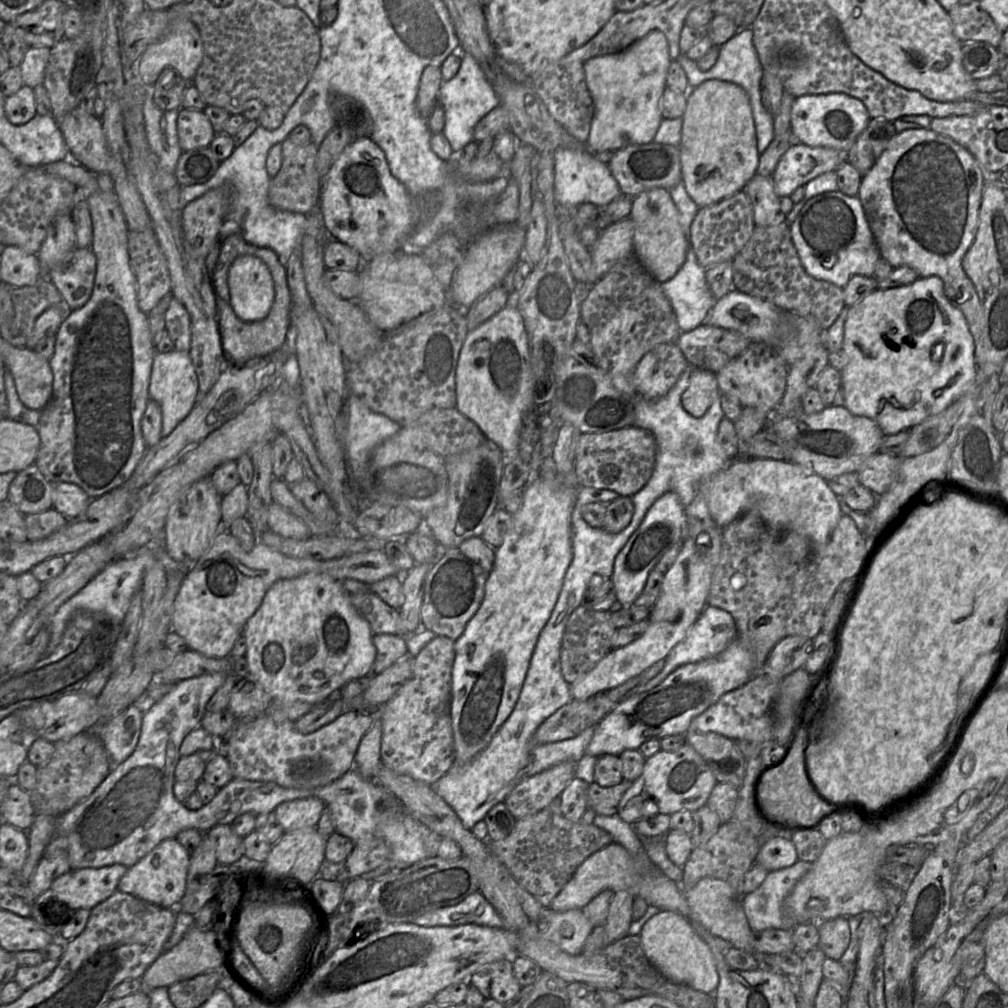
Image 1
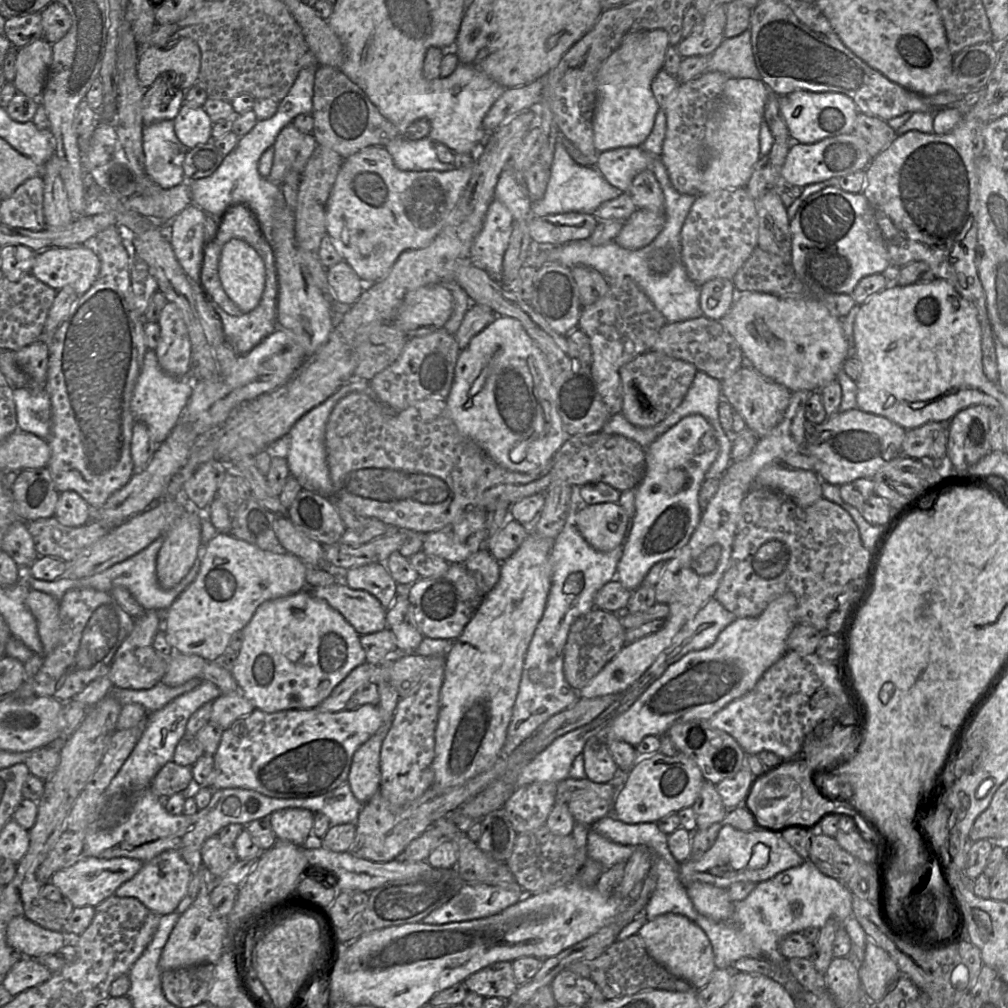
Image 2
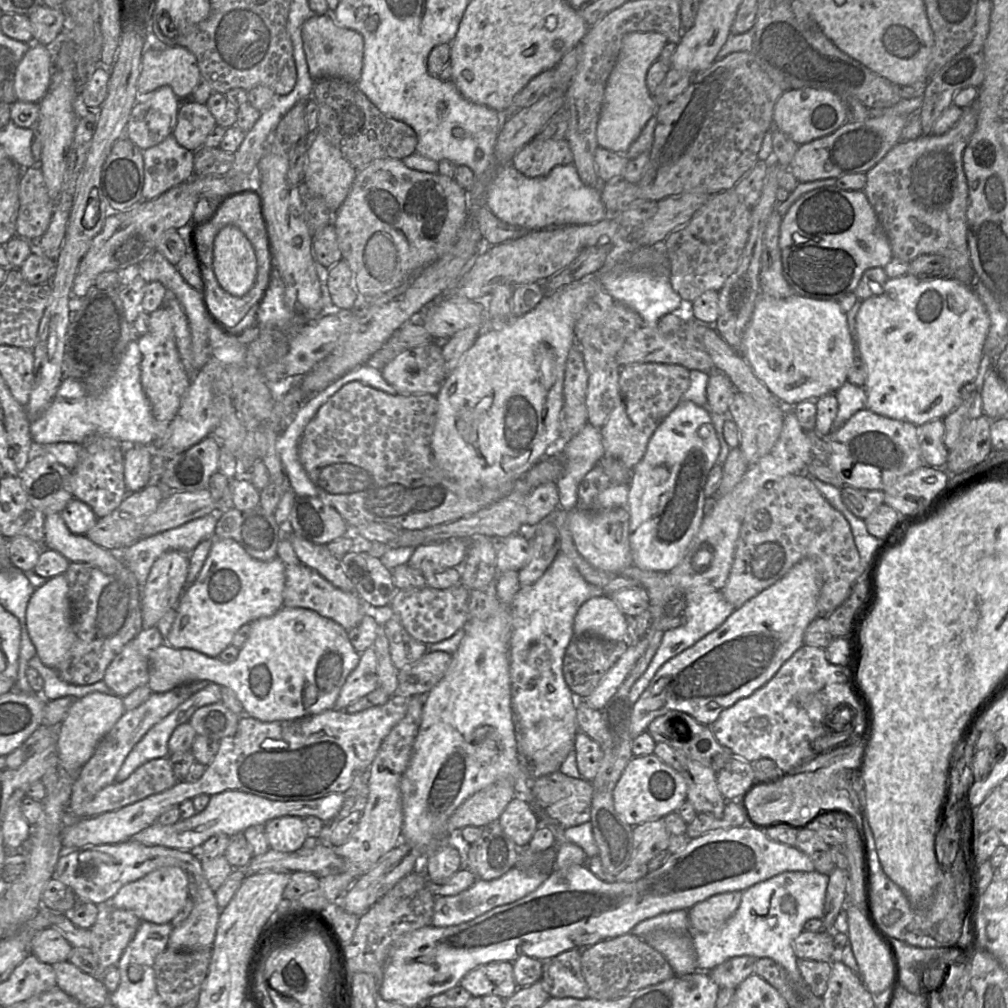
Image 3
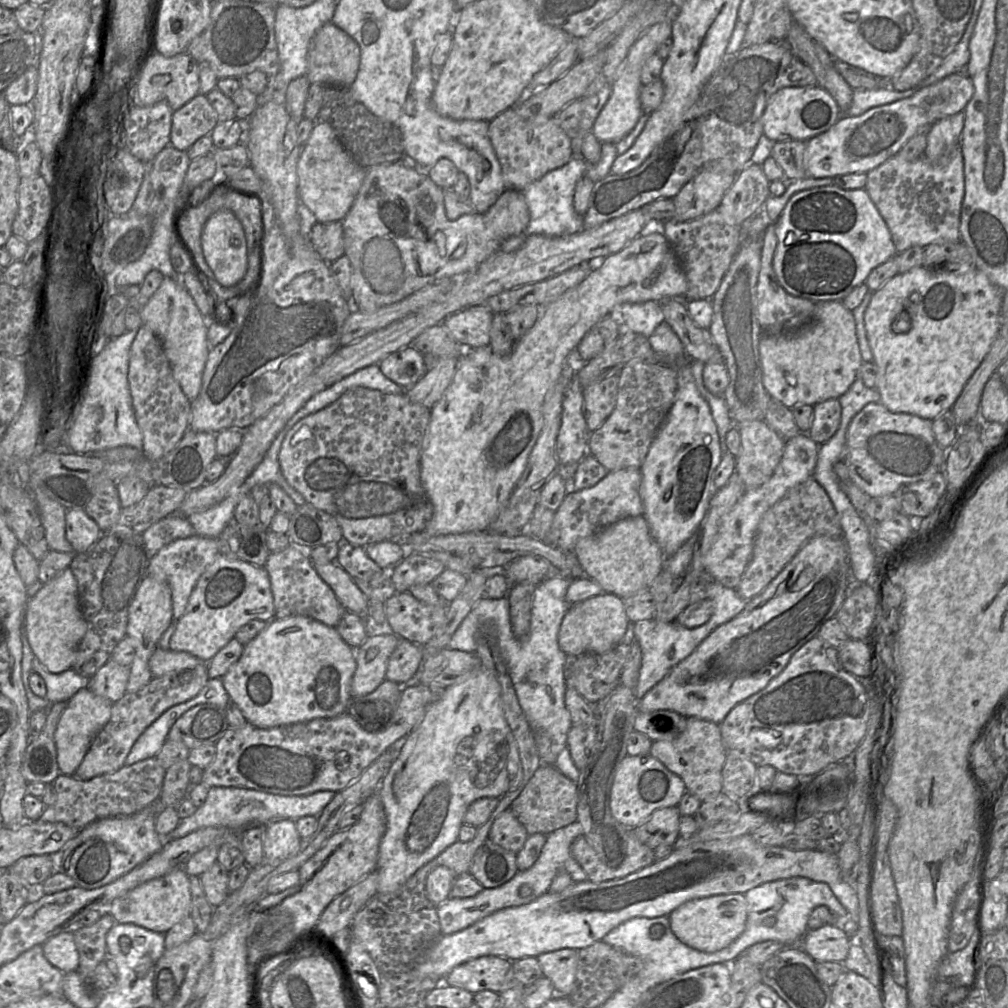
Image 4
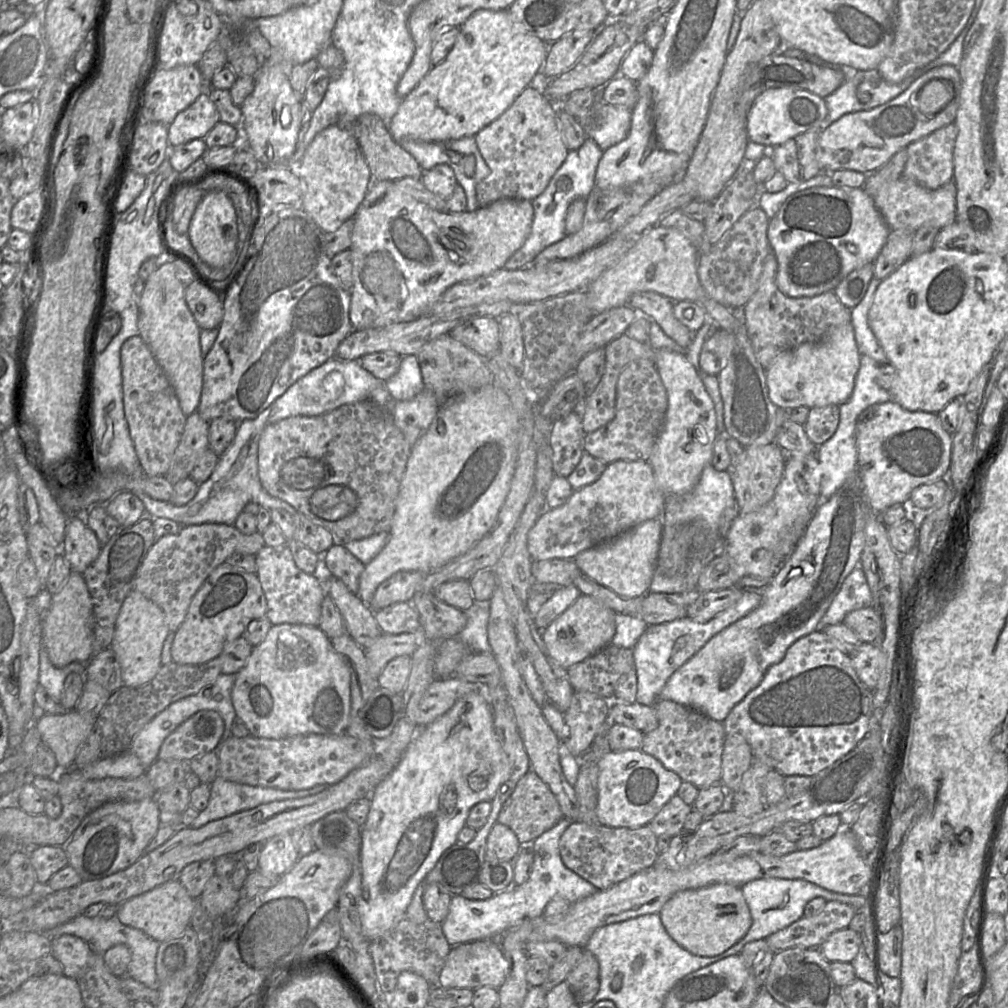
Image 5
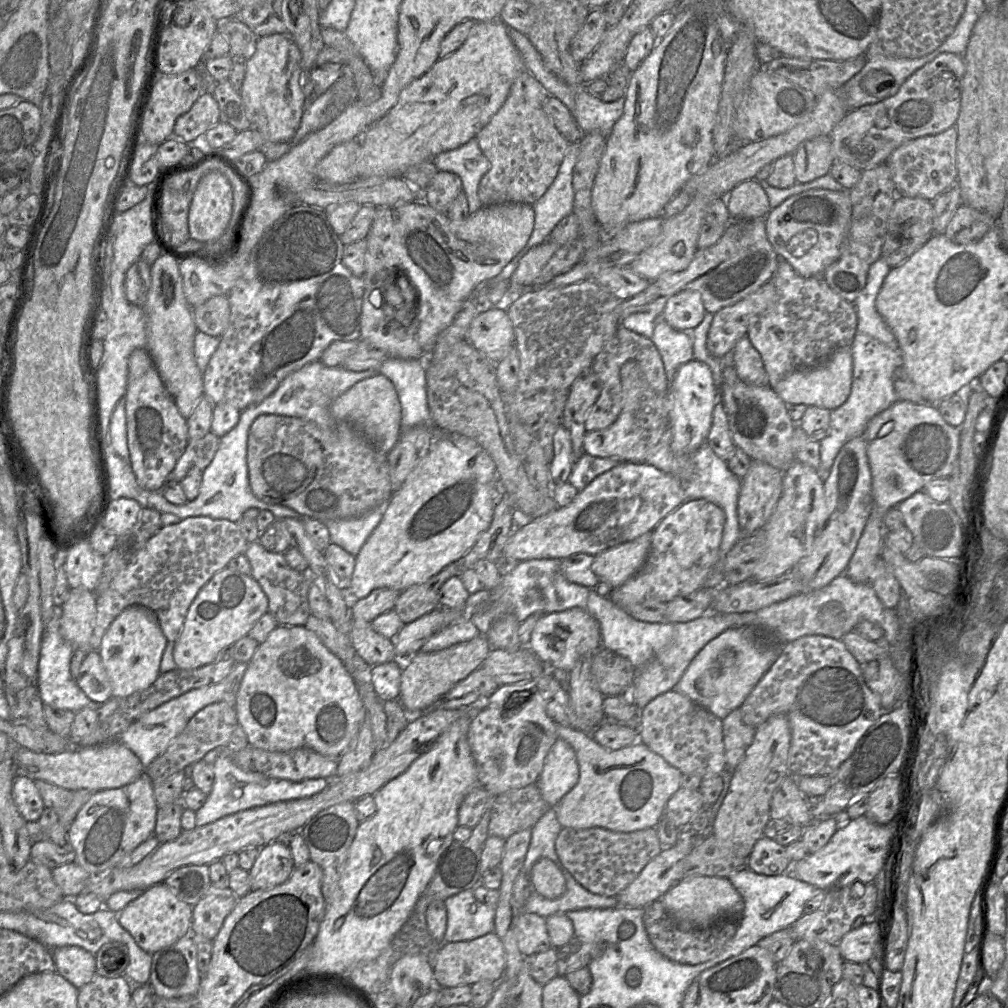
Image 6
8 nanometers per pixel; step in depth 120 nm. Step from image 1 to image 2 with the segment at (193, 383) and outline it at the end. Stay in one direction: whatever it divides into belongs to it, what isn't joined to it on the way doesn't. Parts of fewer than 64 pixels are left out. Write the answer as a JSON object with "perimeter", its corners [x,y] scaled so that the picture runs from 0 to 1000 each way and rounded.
{"perimeter":[[[147,347],[133,385],[130,407],[135,419],[142,419],[147,425],[150,437],[158,441],[179,418],[190,389],[191,377],[188,372],[185,375],[168,372],[158,362],[154,348]]]}

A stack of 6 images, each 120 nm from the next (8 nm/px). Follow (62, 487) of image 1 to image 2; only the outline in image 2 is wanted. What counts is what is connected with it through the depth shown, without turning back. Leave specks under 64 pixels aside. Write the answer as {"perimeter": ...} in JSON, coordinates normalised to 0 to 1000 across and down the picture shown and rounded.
{"perimeter":[[[68,486],[60,489],[54,512],[63,521],[78,523],[89,517],[91,509],[92,505],[84,495]]]}

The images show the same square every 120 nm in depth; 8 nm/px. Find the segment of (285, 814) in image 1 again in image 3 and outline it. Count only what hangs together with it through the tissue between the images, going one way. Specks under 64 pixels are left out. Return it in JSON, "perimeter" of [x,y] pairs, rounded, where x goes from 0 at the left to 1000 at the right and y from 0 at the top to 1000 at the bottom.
{"perimeter":[[[280,810],[263,817],[267,841],[276,845],[290,846],[302,839],[306,831],[301,812]]]}

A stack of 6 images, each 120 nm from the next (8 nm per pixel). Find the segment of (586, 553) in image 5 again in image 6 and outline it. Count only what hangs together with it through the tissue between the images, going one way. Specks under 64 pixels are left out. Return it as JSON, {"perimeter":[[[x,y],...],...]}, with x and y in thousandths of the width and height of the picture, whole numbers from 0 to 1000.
{"perimeter":[[[647,528],[608,542],[589,552],[587,565],[597,581],[611,583],[639,560],[646,542]]]}

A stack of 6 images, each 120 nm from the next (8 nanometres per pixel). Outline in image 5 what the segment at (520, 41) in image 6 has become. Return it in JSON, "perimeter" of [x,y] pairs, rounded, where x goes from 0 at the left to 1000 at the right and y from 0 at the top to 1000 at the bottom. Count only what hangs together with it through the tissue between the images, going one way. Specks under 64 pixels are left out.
{"perimeter":[[[592,101],[584,108],[583,116],[574,119],[579,123],[583,137],[588,138],[599,150],[622,136],[626,124],[626,108],[619,104]]]}

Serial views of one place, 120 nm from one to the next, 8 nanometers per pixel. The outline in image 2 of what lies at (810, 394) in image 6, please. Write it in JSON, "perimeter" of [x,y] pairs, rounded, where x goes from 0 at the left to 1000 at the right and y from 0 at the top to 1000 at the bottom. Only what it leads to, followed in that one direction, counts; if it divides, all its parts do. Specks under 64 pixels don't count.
{"perimeter":[[[749,289],[731,290],[726,304],[713,319],[732,340],[739,361],[760,375],[778,382],[784,389],[813,388],[830,377],[830,372],[840,356],[840,338],[834,317],[809,296],[778,296]]]}

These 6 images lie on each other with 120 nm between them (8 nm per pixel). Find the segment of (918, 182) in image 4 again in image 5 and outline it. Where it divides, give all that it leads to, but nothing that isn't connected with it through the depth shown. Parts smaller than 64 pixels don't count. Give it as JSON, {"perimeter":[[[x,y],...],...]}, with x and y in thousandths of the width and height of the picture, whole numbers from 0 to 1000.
{"perimeter":[[[894,175],[877,183],[866,199],[883,228],[910,229],[917,223],[934,228],[948,219],[948,192],[946,180],[929,188],[922,188]]]}

